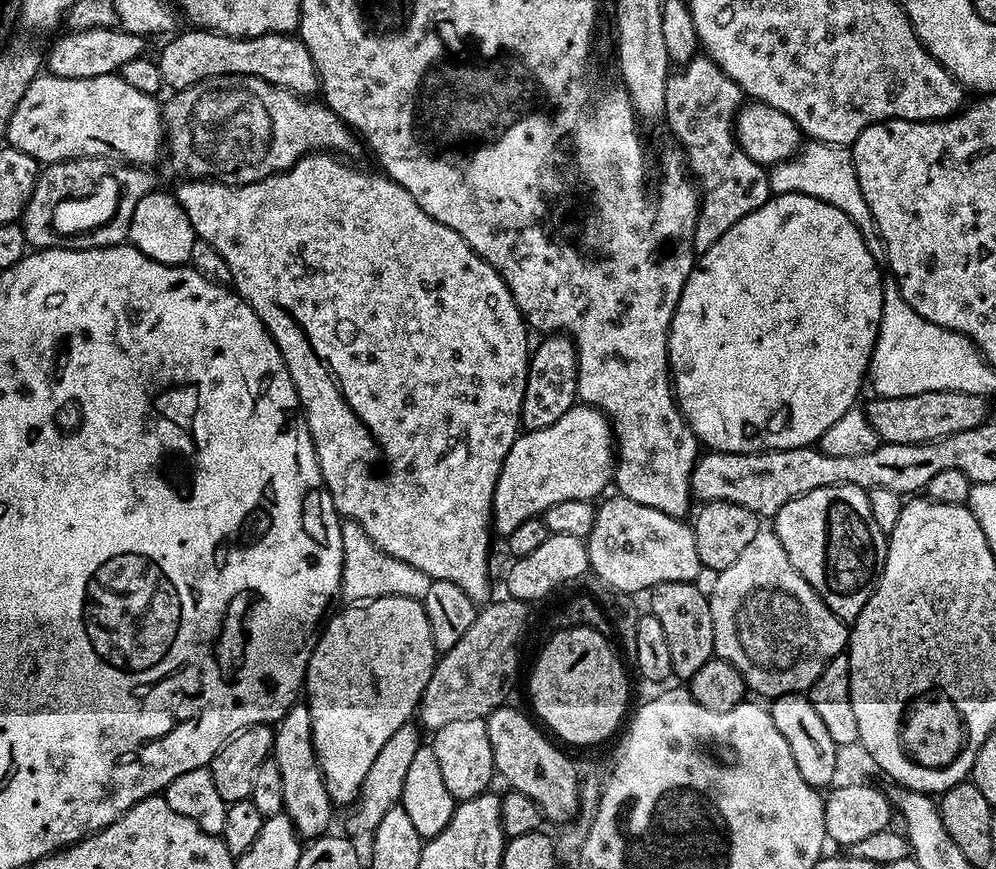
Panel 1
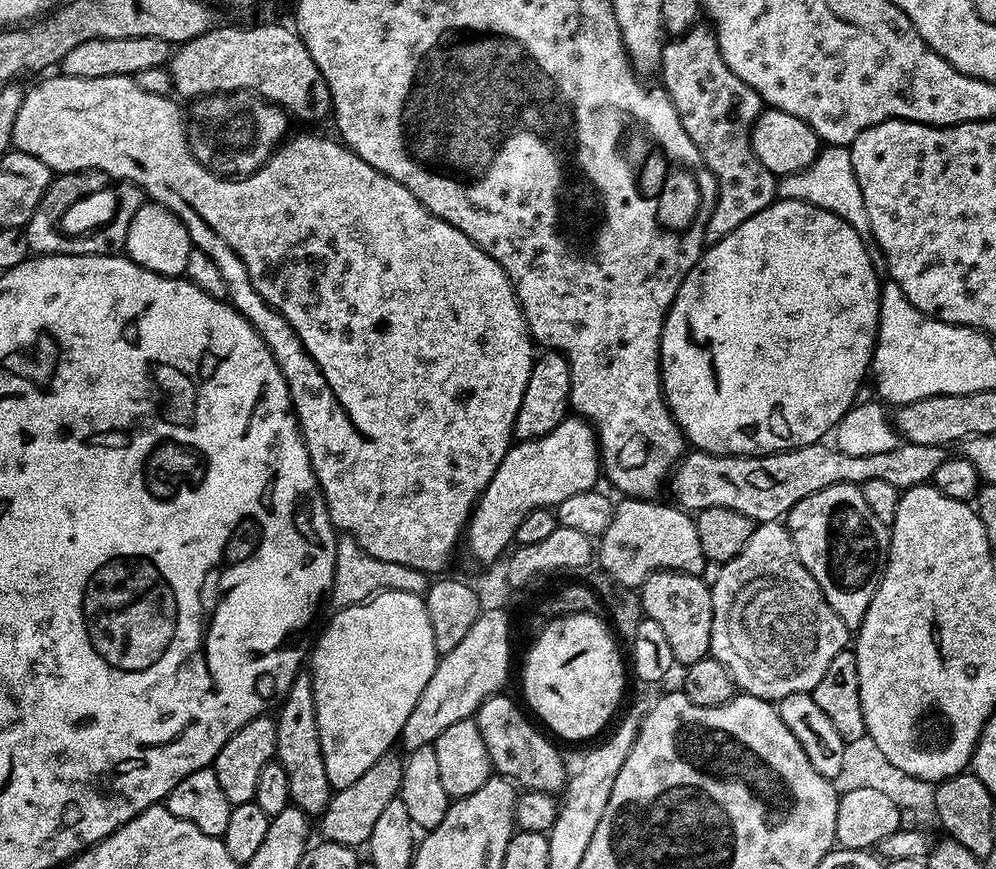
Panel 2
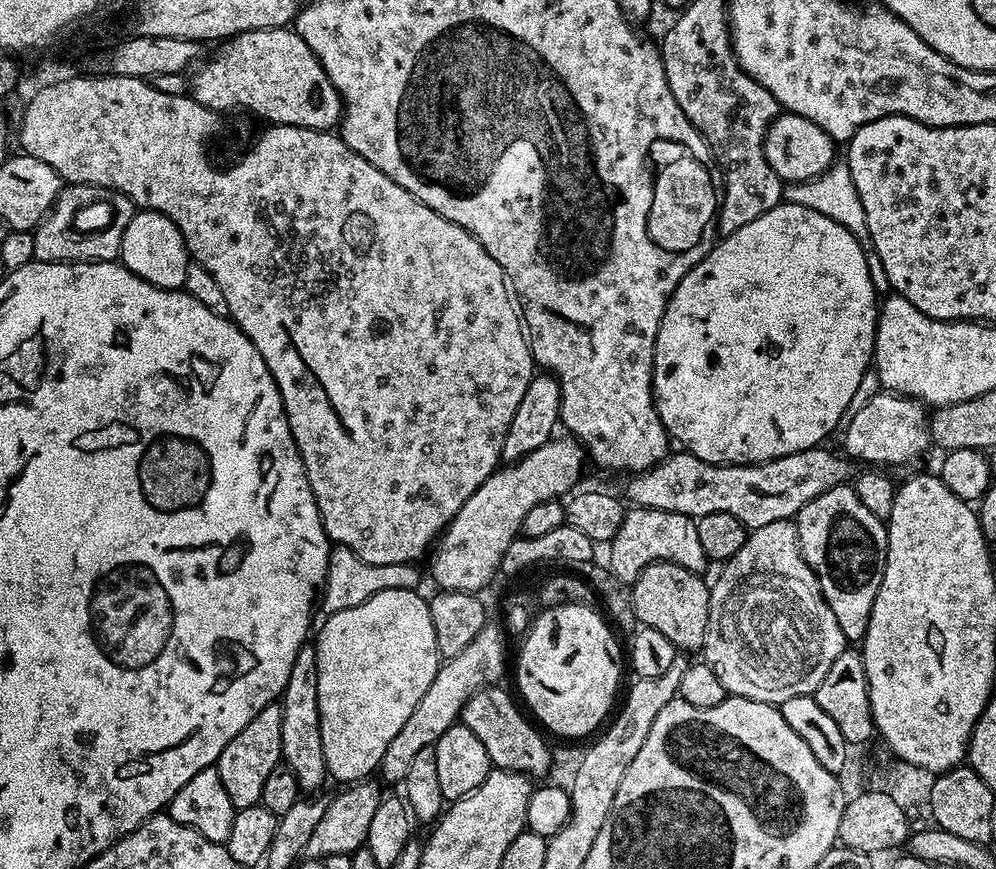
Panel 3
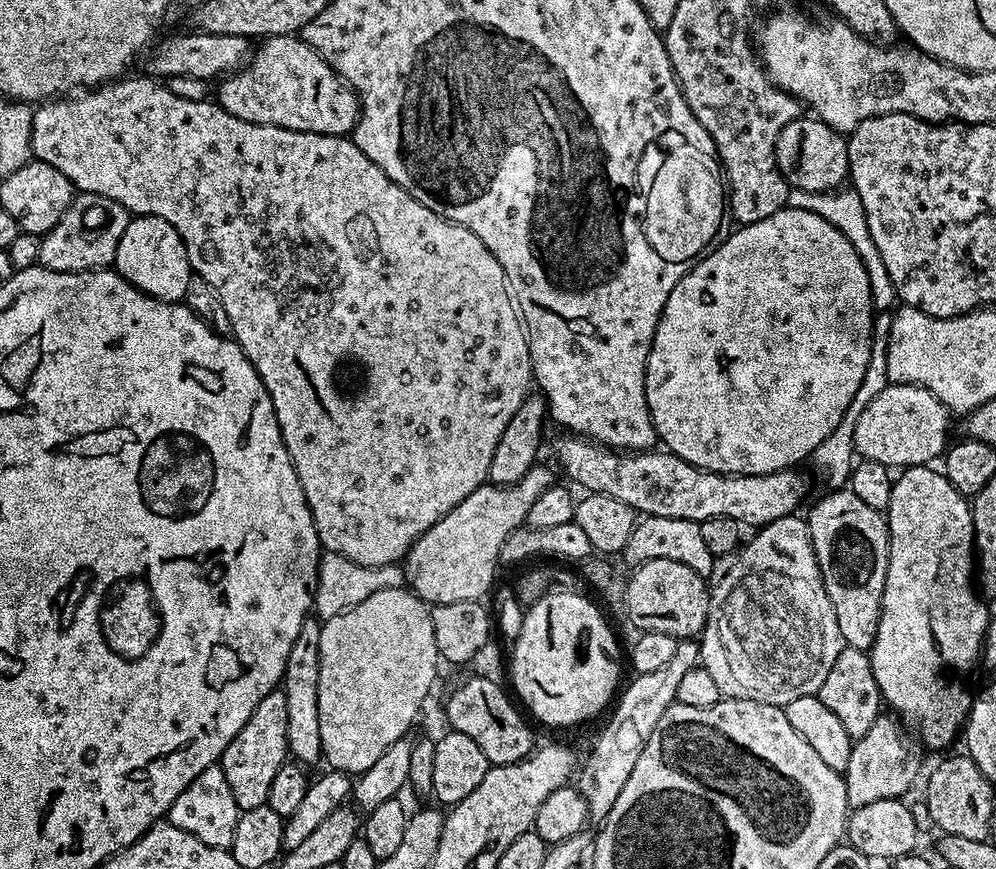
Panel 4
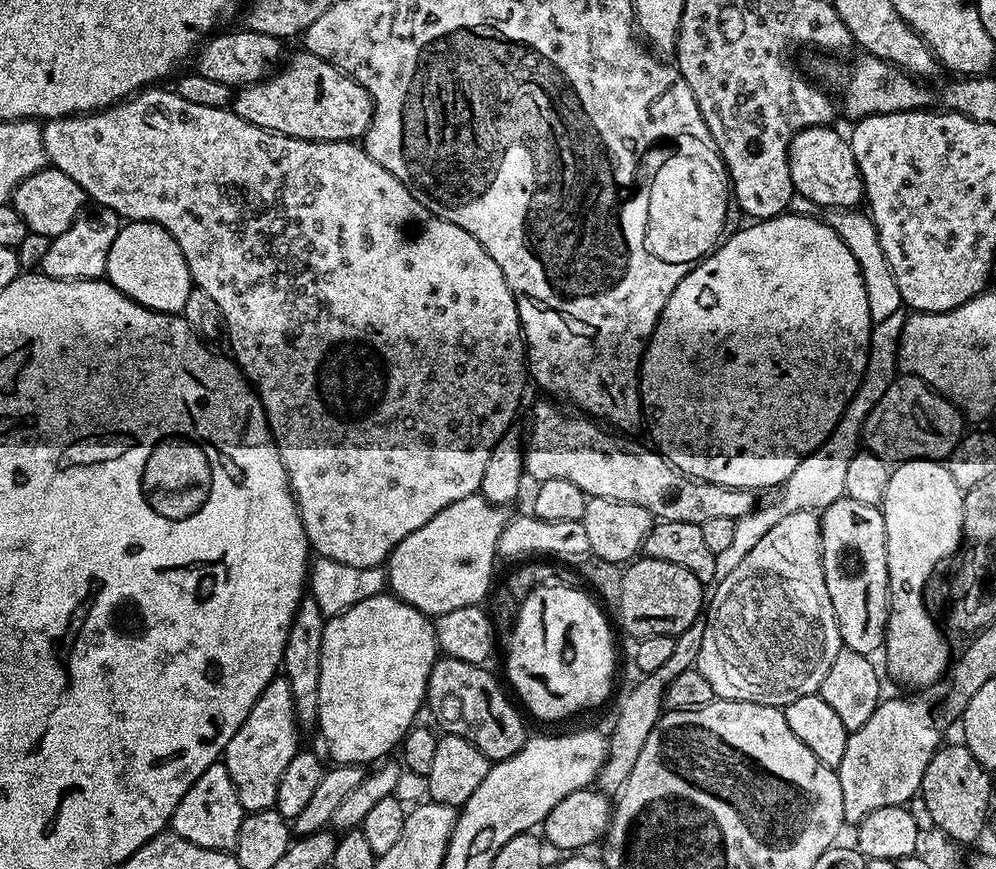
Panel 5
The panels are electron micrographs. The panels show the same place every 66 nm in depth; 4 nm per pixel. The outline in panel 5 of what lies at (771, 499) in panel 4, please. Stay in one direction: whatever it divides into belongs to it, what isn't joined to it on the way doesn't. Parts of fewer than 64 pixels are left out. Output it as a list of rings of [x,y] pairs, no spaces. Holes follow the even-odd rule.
[[[540,400],[533,406],[532,429],[526,432],[524,470],[529,477],[533,476],[533,481],[566,478],[566,482],[574,482],[574,486],[578,486],[578,490],[582,490],[587,497],[610,498],[614,502],[630,502],[630,506],[642,506],[642,510],[646,510],[657,521],[669,520],[701,525],[710,518],[737,520],[757,506],[758,498],[755,491],[746,488],[727,488],[705,480],[694,480],[675,468],[655,447],[647,448],[636,440],[627,440],[624,437],[627,435],[617,434],[601,426],[587,414],[577,414],[572,410],[563,412],[559,408],[559,403],[548,400]]]

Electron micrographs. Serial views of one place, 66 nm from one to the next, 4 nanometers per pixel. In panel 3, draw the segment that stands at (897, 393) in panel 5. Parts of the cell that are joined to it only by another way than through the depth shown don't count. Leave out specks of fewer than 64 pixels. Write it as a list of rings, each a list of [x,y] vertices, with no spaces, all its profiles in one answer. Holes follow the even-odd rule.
[[[881,390],[864,406],[847,417],[846,427],[843,429],[843,432],[845,431],[843,451],[853,461],[865,460],[868,463],[865,465],[868,466],[888,466],[884,464],[902,464],[906,460],[912,460],[930,448],[928,435],[930,416],[924,411],[926,408],[921,401]],[[847,424],[848,429],[846,429]]]

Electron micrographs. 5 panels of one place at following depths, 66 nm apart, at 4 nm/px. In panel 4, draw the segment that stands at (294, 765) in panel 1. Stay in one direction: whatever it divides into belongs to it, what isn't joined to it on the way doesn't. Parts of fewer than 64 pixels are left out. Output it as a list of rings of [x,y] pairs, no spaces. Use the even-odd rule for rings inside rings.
[[[309,618],[302,622],[302,630],[298,630],[298,638],[294,638],[294,646],[290,646],[290,654],[286,658],[286,666],[282,677],[282,691],[286,698],[286,738],[288,751],[293,761],[305,766],[320,764],[322,750],[322,733],[318,731],[318,674],[320,673],[320,655],[322,654],[321,621]]]

